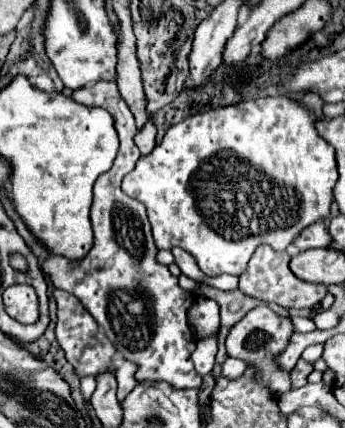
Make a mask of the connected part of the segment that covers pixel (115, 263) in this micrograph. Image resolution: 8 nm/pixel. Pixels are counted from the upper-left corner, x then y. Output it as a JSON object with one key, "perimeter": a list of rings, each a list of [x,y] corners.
{"perimeter":[[[96,83],[92,87],[78,89],[74,93],[74,99],[80,101],[80,103],[88,101],[94,107],[98,105],[114,117],[114,125],[116,125],[116,131],[118,131],[118,137],[120,137],[120,151],[114,159],[112,169],[106,175],[102,175],[94,185],[94,209],[92,209],[94,247],[92,247],[92,251],[86,255],[86,259],[82,263],[70,263],[62,257],[48,255],[48,259],[44,263],[44,271],[50,275],[56,289],[64,289],[64,291],[72,293],[74,297],[78,297],[80,303],[84,305],[84,309],[94,317],[94,321],[102,327],[106,337],[114,343],[116,351],[126,361],[132,361],[132,363],[138,365],[136,379],[140,383],[142,381],[152,381],[152,383],[166,381],[174,389],[200,389],[202,377],[196,373],[196,369],[192,365],[192,359],[190,359],[196,343],[194,343],[194,335],[192,335],[192,331],[188,327],[188,321],[186,321],[186,313],[192,307],[196,295],[190,293],[190,291],[184,291],[178,285],[178,279],[168,271],[168,267],[156,261],[158,247],[154,245],[154,237],[152,237],[152,231],[150,231],[150,221],[146,217],[146,207],[142,207],[142,203],[138,203],[136,199],[130,199],[120,189],[122,177],[128,171],[134,169],[134,165],[140,157],[140,151],[134,145],[134,135],[138,133],[138,129],[134,125],[132,111],[128,109],[124,99],[120,97],[116,83]]]}

